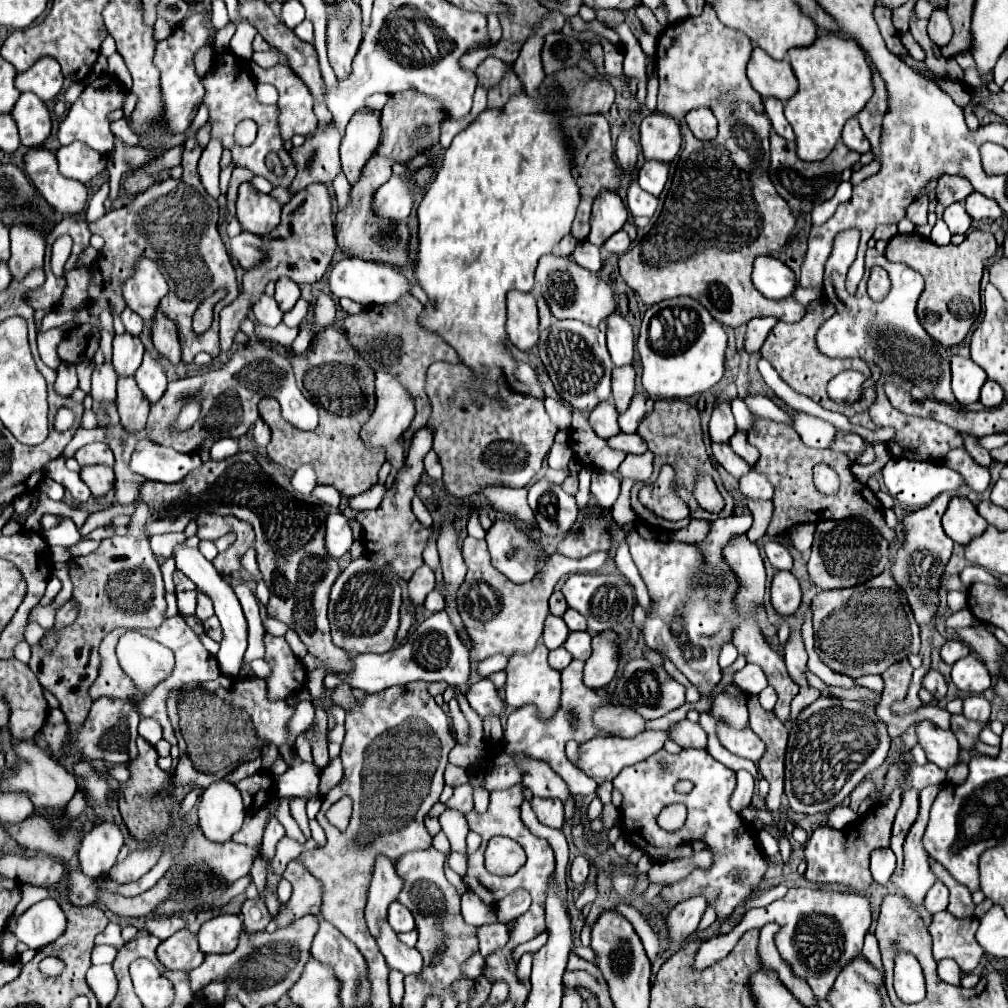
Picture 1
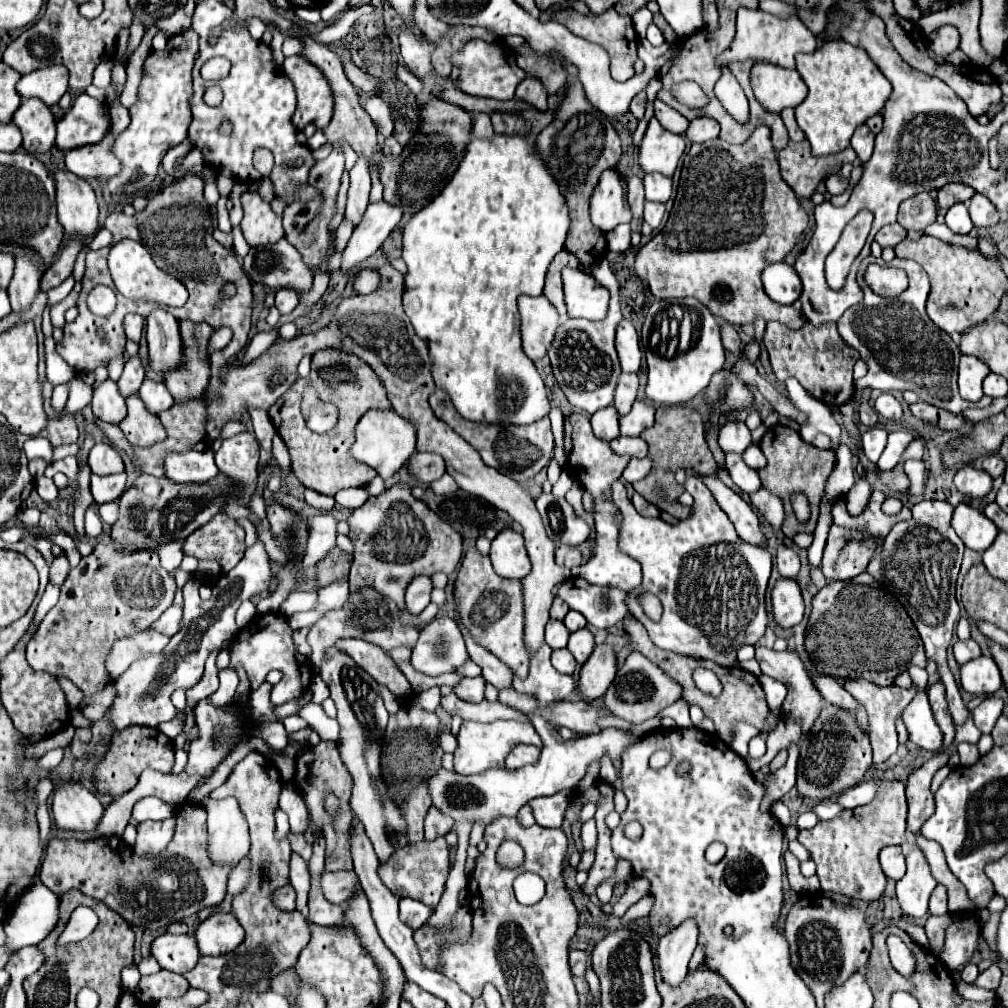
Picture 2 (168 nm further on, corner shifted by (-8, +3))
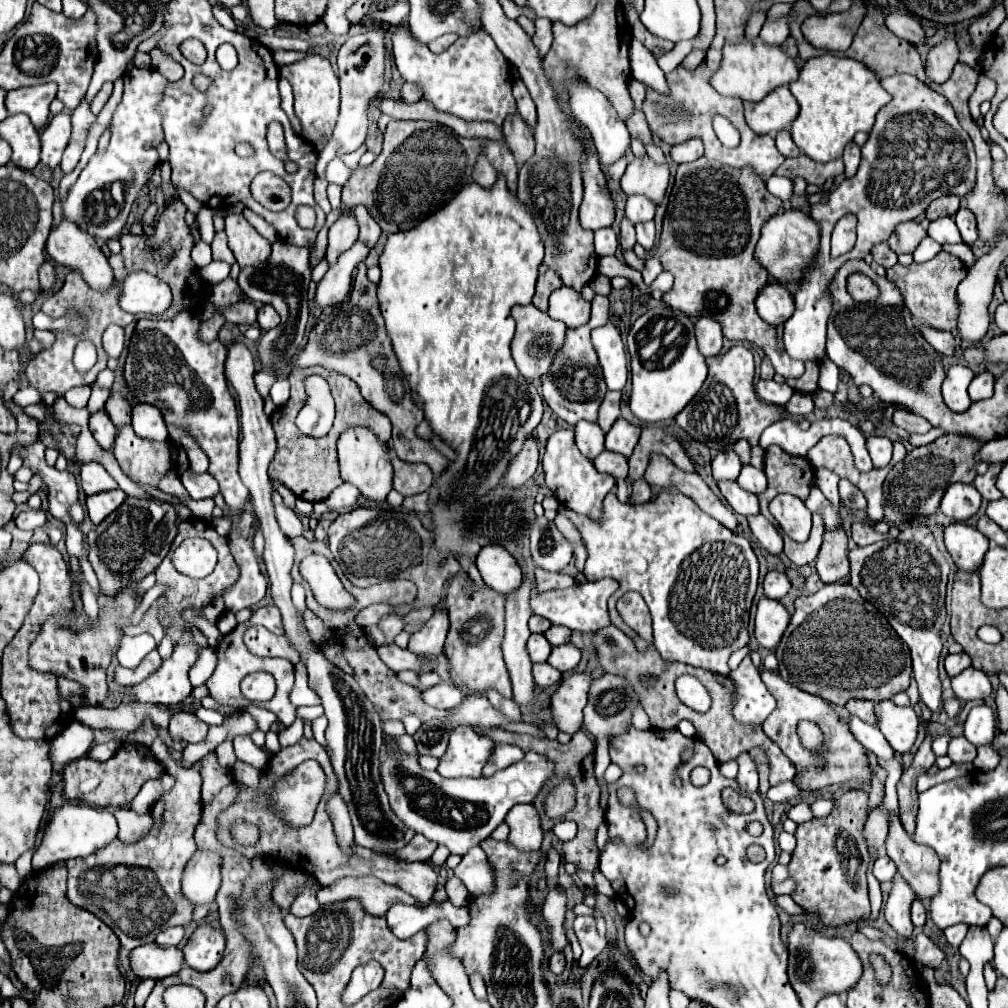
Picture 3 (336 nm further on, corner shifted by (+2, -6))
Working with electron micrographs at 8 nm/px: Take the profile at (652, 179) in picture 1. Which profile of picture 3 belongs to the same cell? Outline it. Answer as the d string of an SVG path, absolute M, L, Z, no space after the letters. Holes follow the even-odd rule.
M630 196L626 202L626 216L630 218L632 224L638 222L648 222L652 220L656 214L656 204L648 202L648 198L644 196Z

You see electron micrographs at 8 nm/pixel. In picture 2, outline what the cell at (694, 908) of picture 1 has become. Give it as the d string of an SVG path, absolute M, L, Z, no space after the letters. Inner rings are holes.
M684 921L674 933L668 933L660 939L656 957L658 957L658 969L662 979L670 987L678 987L686 979L688 961L696 949L698 939L698 927L694 921Z

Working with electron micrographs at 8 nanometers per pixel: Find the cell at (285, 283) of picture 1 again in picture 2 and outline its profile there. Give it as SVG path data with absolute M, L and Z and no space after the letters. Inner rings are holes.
M278 289L274 305L280 311L280 315L288 315L288 313L292 313L296 309L298 295L294 291L288 291L288 289Z

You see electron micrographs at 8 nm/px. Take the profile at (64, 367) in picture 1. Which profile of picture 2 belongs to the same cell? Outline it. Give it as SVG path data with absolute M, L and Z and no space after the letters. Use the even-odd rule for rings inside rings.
M58 385L54 387L54 393L52 393L52 399L50 399L50 405L54 411L62 411L66 407L66 399L68 399L68 387L66 385Z

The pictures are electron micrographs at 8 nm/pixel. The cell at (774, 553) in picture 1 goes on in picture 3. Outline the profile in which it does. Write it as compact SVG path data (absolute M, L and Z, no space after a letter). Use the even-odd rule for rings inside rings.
M772 570L766 574L764 578L764 594L768 598L774 598L774 600L780 600L784 594L788 594L790 590L790 580L784 572L778 572L778 570Z

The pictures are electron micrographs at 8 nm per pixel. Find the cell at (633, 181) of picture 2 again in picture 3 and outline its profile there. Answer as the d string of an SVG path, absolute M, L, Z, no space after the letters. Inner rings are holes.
M622 218L620 224L620 246L622 250L632 248L636 244L636 234L634 234L634 226L628 222L628 218Z

